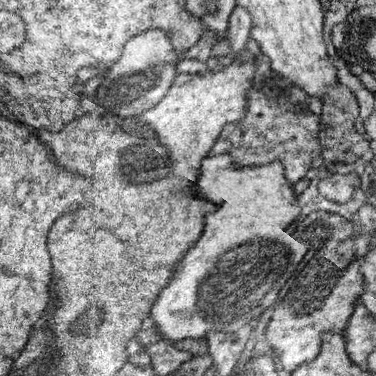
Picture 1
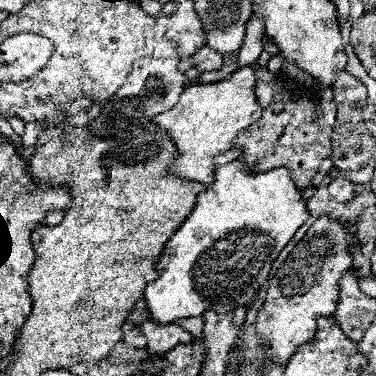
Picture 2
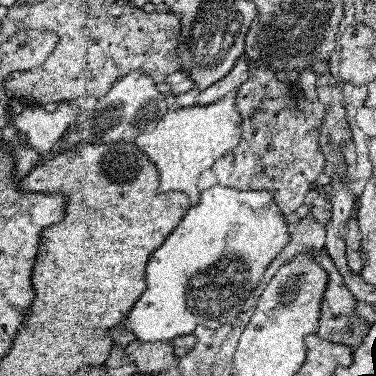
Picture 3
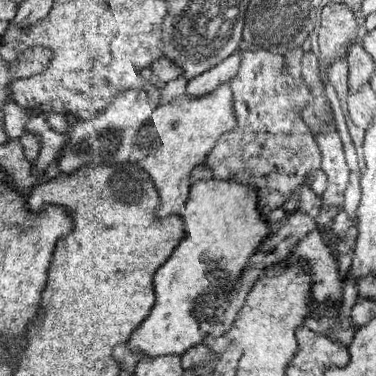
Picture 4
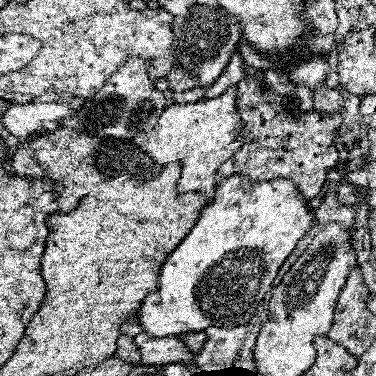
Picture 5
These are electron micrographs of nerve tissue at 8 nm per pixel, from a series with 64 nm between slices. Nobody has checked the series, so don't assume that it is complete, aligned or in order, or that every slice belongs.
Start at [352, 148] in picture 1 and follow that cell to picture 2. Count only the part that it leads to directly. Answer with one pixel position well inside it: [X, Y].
[353, 147]

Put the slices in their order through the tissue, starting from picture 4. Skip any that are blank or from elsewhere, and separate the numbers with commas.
4, 3, 5, 2, 1

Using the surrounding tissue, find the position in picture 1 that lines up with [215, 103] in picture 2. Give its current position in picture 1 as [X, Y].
[196, 105]

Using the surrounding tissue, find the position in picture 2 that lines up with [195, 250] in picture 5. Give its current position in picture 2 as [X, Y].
[190, 235]

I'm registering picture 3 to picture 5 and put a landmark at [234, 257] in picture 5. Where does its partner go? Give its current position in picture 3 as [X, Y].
[227, 253]

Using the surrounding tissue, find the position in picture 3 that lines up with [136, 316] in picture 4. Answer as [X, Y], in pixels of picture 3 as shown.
[125, 302]

